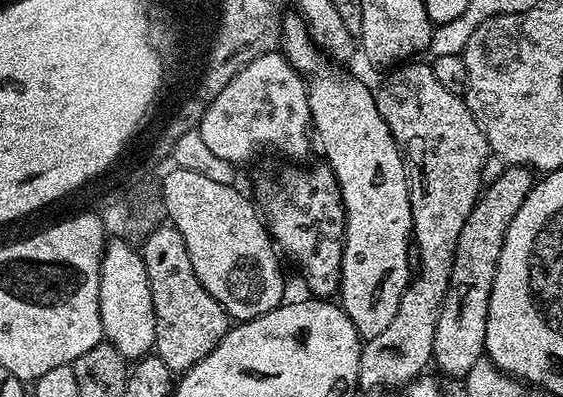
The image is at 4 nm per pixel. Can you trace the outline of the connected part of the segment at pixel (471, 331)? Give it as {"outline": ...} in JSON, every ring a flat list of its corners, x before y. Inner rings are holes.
{"outline":[[508,166,503,169,492,185,485,187,476,199,476,205,470,210,470,218,466,218,466,226,462,226,462,234,458,234,458,242,454,250,454,262,450,270,450,286,446,290,446,298,442,302,442,310,438,314,438,326,434,330,434,346,432,347,432,364,440,367,445,376,466,378,478,361,485,359,484,343,486,342,486,322,490,310,490,294,494,286,494,278,498,270,498,262,502,258,502,246,506,242,506,234,510,230,510,222,514,222,514,214,522,210,522,202,530,194,534,183,534,172,523,166]]}

